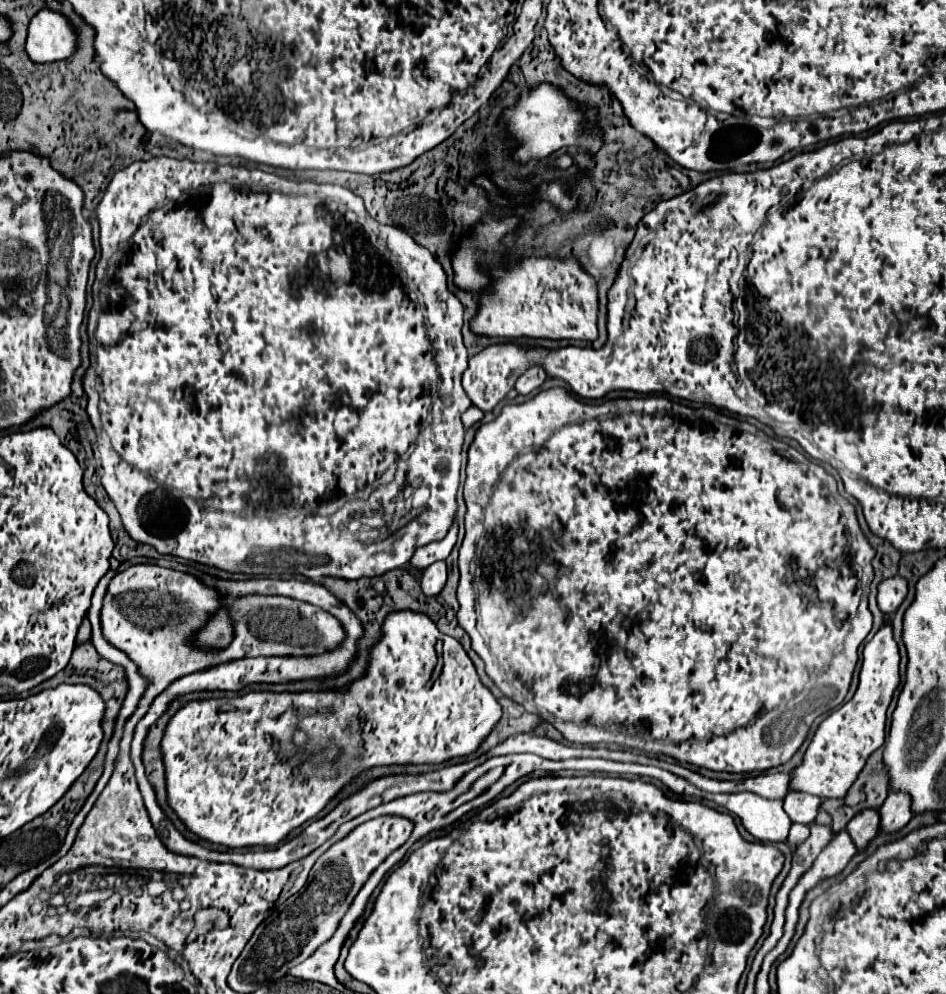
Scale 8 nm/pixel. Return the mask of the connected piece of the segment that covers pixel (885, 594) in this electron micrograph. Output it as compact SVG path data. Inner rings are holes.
M899 575L882 581L877 589L878 607L884 615L892 615L900 607L900 603L906 599L906 593L908 593L906 581Z

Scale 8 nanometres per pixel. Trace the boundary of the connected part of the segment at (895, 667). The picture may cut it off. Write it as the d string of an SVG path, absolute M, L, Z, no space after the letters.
M884 625L872 641L864 647L864 659L860 669L860 683L854 697L840 709L832 711L816 729L812 743L800 767L794 769L790 789L806 791L818 797L844 797L850 785L856 781L866 759L884 743L886 737L886 711L892 695L900 685L900 653L892 637L892 627Z

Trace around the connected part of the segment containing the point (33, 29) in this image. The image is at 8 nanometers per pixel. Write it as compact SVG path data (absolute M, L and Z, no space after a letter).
M44 7L28 25L26 51L36 63L68 59L78 51L78 31L64 13Z

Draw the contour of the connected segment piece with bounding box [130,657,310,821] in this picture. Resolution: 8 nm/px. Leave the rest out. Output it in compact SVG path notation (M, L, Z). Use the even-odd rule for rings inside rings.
M246 657L246 659L236 659L236 661L228 661L228 663L218 663L214 667L208 667L208 669L200 669L200 671L194 671L192 675L184 675L184 677L178 677L176 681L172 681L150 705L148 713L138 721L136 729L134 729L134 737L132 737L132 743L130 743L130 757L132 757L132 763L136 767L136 779L138 779L138 785L140 785L140 793L142 793L142 799L144 799L144 805L146 805L146 811L150 815L150 821L152 821L152 813L154 811L162 811L156 803L156 795L154 795L154 789L152 785L148 783L146 775L144 775L144 765L142 765L142 743L144 743L144 737L146 737L146 731L148 727L166 711L168 703L172 699L176 699L178 695L182 693L192 693L192 691L214 691L214 689L222 689L222 691L230 691L230 689L242 689L244 685L248 683L280 683L280 681L296 681L296 679L310 679L310 671L306 671L302 667L302 661L298 657Z

